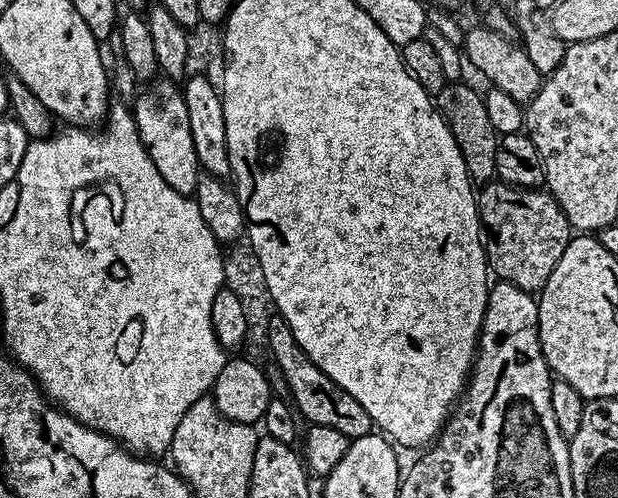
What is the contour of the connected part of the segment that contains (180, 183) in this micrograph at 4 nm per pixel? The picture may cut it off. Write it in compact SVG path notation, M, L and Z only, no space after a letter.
M165 78L147 83L132 100L132 115L140 142L152 158L152 166L160 170L160 178L164 178L176 194L193 197L200 165L196 146L192 142L192 126L188 126L188 106L182 97L182 88L175 81Z

